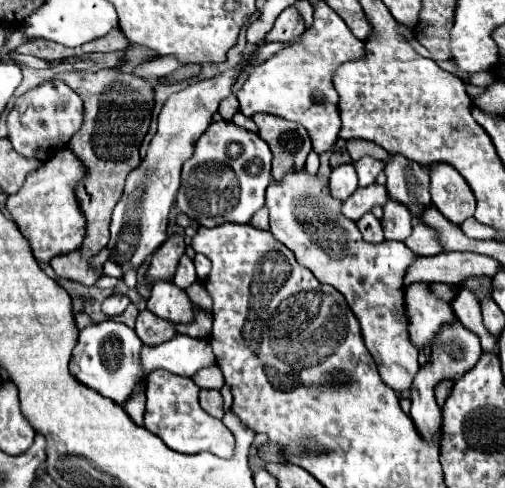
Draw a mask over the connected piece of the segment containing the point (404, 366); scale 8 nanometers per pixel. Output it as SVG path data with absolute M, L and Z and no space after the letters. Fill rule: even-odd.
M303 169L303 171L291 171L291 173L287 173L287 175L285 175L285 177L281 179L281 181L271 181L271 183L269 183L269 187L267 187L267 203L265 203L265 205L267 205L267 209L269 209L269 225L271 225L271 233L275 235L275 239L277 239L279 243L283 243L283 245L285 245L287 249L291 249L291 251L293 251L293 255L295 255L295 259L297 259L297 263L299 263L299 265L303 265L305 269L309 269L309 271L311 271L311 273L313 273L313 275L317 277L317 281L319 281L319 283L327 283L327 285L331 285L331 287L335 287L335 289L337 289L337 291L339 291L339 293L341 293L341 295L343 295L343 297L347 299L347 303L349 303L349 307L351 307L351 311L355 313L355 317L357 317L357 319L359 319L359 323L361 323L361 333L363 333L363 339L365 339L365 347L367 347L367 349L369 349L369 353L373 355L373 359L375 359L375 363L377 363L377 369L379 369L379 375L381 375L381 379L383 379L383 383L385 383L385 385L389 385L389 387L391 387L393 391L405 391L405 389L409 389L409 387L411 387L411 383L413 383L413 379L415 379L415 375L417 375L417 371L419 371L419 361L417 361L417 355L419 355L419 351L417 351L417 349L413 347L413 343L409 341L409 333L407 333L407 319L405 319L405 311L403 311L403 277L405 277L405 271L409 269L409 265L411 265L411 263L413 263L413 261L417 259L417 253L413 253L413 251L411 251L409 247L405 247L405 243L401 243L401 241L381 241L381 243L367 243L367 241L365 241L365 239L361 237L361 231L359 231L359 229L355 227L355 221L351 221L351 219L347 219L347 217L345 217L345 215L341 213L341 205L343 205L343 201L339 201L339 199L335 199L335 197L331 197L331 193L329 193L329 181L327 181L327 179L323 179L323 177L319 177L319 175L309 175L309 173L305 171L305 169ZM307 205L321 205L321 213L323 213L323 221L321 221L321 219L319 219L319 217L315 215L315 211L311 211L311 209L315 209L315 207L307 207ZM317 221L321 221L321 231L317 231L317 235L315 235L315 231L313 231L311 227L313 227L313 225L317 227L317 225L319 225Z

